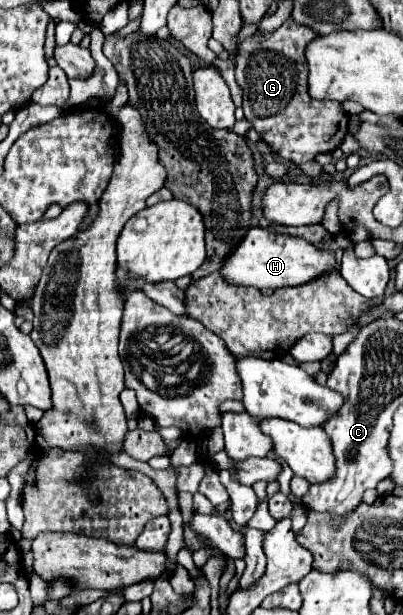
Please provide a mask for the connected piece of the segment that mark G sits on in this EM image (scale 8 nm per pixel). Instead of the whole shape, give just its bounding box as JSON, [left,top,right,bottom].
[235,19,349,165]

